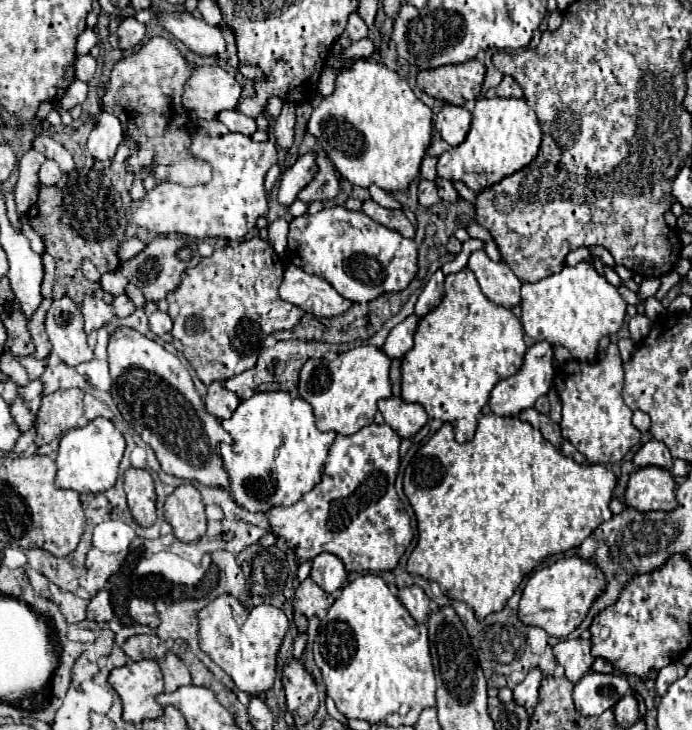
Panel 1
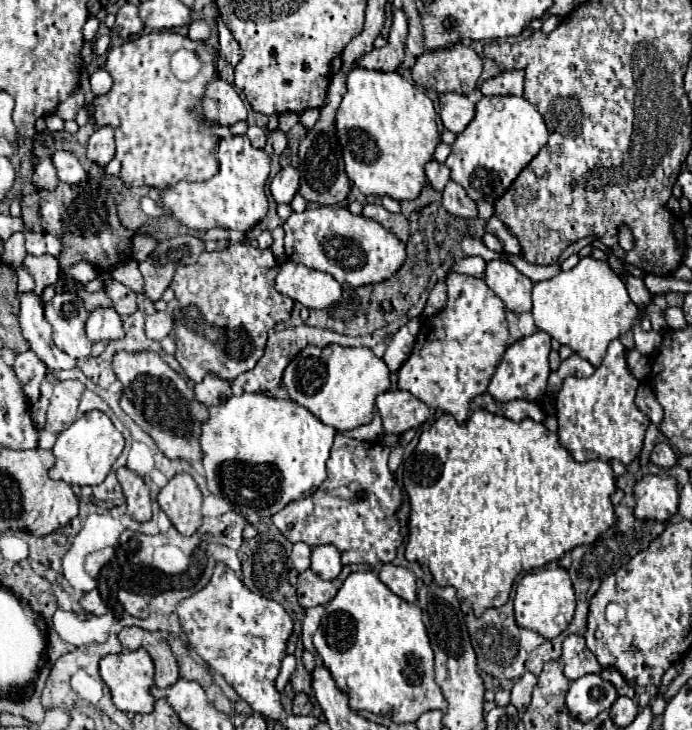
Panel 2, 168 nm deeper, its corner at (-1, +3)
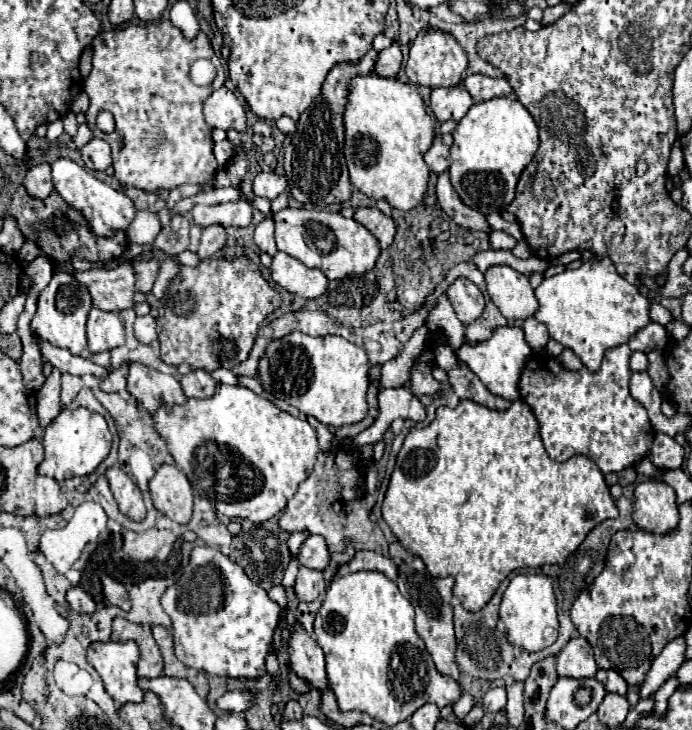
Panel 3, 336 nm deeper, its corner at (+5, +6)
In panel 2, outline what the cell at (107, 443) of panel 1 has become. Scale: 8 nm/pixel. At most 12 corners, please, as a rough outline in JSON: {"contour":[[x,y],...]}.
{"contour":[[102,411],[58,435],[50,479],[100,485],[124,437]]}

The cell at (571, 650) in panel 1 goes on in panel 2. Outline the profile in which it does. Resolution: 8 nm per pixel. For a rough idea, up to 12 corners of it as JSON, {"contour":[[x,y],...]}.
{"contour":[[582,635],[562,643],[564,675],[574,681],[600,673],[596,655]]}

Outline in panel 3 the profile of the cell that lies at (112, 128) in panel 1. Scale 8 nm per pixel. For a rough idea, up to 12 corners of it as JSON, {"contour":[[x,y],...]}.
{"contour":[[92,138],[82,150],[82,160],[90,170],[112,166],[110,146]]}

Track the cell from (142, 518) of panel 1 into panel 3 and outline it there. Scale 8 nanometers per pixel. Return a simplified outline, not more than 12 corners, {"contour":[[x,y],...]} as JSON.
{"contour":[[118,466],[104,474],[120,512],[140,522],[146,518],[142,492]]}

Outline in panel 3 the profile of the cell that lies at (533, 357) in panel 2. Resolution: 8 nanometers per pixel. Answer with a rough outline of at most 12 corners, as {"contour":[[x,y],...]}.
{"contour":[[494,328],[456,356],[492,394],[512,402],[524,360],[522,328]]}

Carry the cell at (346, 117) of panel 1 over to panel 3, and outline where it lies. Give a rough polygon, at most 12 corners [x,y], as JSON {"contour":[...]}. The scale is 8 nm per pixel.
{"contour":[[350,82],[352,186],[416,208],[434,140],[418,88]]}

